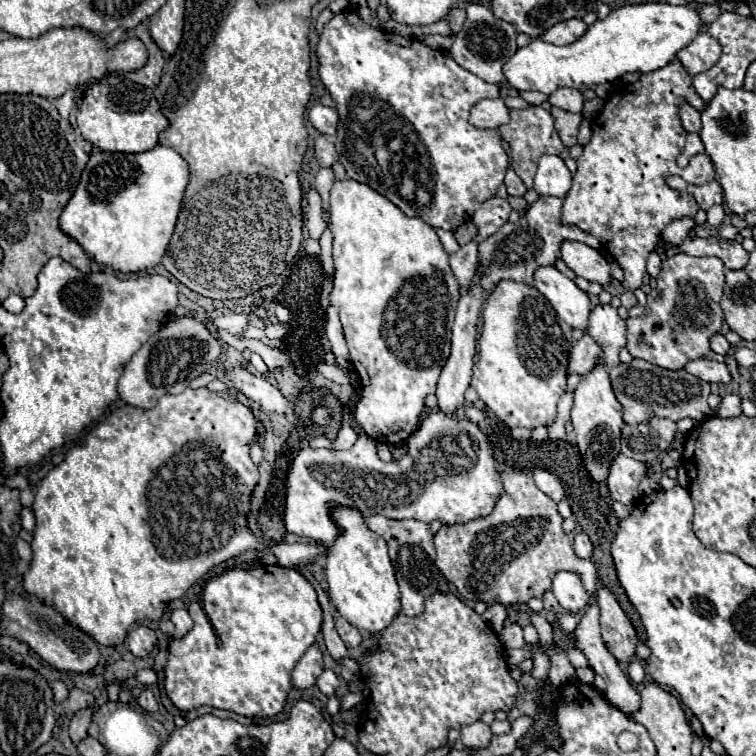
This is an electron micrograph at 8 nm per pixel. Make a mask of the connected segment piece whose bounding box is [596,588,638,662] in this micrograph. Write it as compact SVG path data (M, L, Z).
M602 588L596 592L596 602L600 606L602 638L610 650L610 654L618 662L632 660L636 654L636 646L638 646L638 636L636 636L632 622L628 620L628 616L620 608L618 600L614 598L614 594L608 588Z

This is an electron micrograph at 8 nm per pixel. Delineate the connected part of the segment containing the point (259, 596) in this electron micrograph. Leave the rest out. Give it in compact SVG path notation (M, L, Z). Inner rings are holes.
M276 564L250 570L232 568L204 586L202 606L192 602L188 614L194 620L192 630L168 642L164 688L172 704L184 712L208 704L248 718L272 718L280 714L292 688L290 672L316 642L322 626L322 610L312 584L298 570ZM220 650L236 654L240 668L224 674L222 666L226 662L220 660Z

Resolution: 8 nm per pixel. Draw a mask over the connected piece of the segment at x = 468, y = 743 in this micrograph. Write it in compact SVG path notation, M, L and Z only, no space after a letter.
M474 722L470 726L464 726L460 730L460 740L466 748L472 748L472 750L480 750L480 748L488 748L490 746L490 740L492 740L492 732L490 732L490 726L486 726L484 722Z

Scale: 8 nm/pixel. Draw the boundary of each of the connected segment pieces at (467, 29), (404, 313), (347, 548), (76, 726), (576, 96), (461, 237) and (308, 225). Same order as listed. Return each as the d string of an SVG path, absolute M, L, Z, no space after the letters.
M472 2L466 6L466 12L468 12L466 22L464 22L462 30L458 32L458 36L450 48L450 54L462 68L470 70L478 78L482 78L490 84L500 84L504 80L504 74L502 74L504 60L508 60L518 50L516 48L516 32L512 28L512 24L494 18L490 8L486 8L482 4Z
M352 178L336 180L330 190L330 220L334 236L334 288L330 304L338 308L350 360L362 378L362 398L356 422L362 430L388 444L404 442L420 422L424 400L436 390L440 370L450 354L450 330L458 304L458 282L448 266L448 254L438 234L422 218L406 216L396 204L368 184Z
M348 506L330 508L330 516L338 526L338 538L326 552L326 582L328 594L340 616L344 616L358 630L370 634L384 630L400 612L400 592L394 576L394 568L388 556L388 544L374 534L360 510Z
M90 706L78 710L72 716L72 720L70 720L70 738L72 738L72 742L80 742L86 736L90 722L92 722L92 708Z
M558 88L556 92L552 92L548 96L548 102L552 106L558 106L562 110L568 110L568 112L580 112L582 110L582 104L584 104L584 98L578 90L572 90L572 88Z
M466 222L464 226L460 226L456 232L454 232L454 236L456 236L456 240L458 240L458 244L468 244L474 236L476 236L476 226L472 224L472 222Z
M310 186L306 192L306 212L304 212L304 228L312 240L320 240L324 230L328 228L328 218L324 216L324 206L318 190Z

